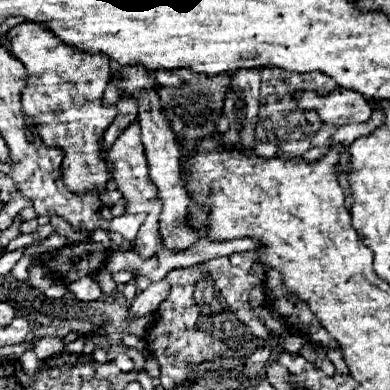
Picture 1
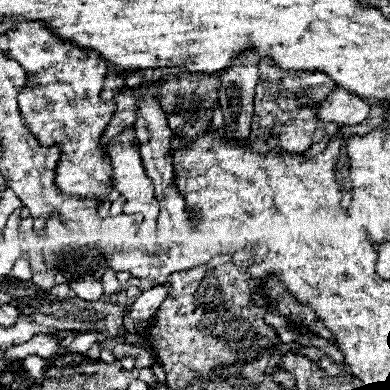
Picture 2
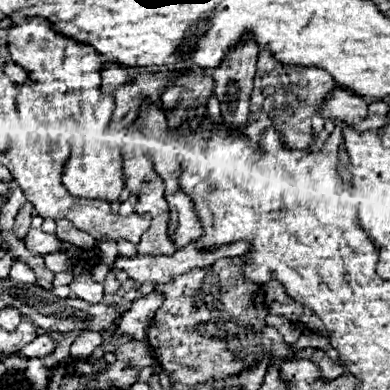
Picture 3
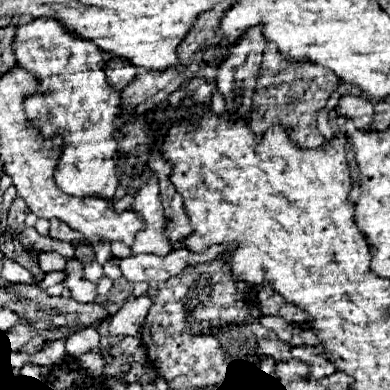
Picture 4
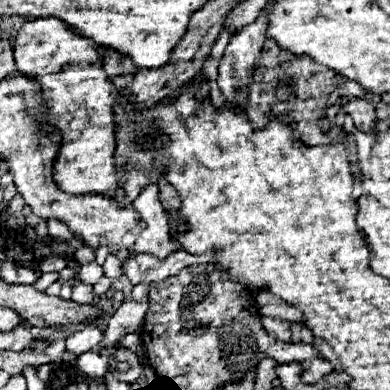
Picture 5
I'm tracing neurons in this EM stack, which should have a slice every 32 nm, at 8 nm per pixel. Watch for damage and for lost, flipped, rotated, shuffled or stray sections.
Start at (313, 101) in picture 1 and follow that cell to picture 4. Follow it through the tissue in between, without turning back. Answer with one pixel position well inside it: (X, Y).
(361, 111)

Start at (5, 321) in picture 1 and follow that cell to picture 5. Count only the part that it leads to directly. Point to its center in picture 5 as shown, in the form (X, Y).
(5, 320)

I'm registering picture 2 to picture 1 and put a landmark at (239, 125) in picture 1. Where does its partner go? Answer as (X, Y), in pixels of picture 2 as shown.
(235, 125)

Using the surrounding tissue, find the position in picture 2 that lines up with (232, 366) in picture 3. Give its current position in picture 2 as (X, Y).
(230, 365)

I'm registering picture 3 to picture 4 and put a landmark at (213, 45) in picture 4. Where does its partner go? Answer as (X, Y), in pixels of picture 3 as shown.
(207, 44)

